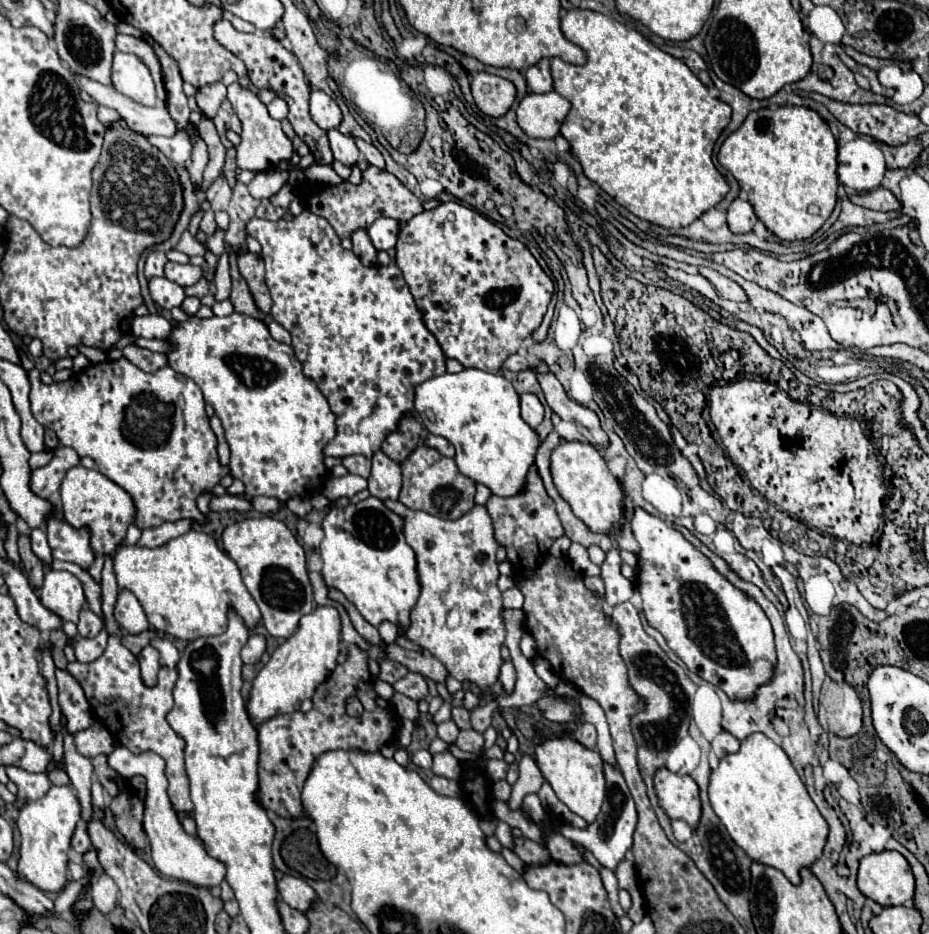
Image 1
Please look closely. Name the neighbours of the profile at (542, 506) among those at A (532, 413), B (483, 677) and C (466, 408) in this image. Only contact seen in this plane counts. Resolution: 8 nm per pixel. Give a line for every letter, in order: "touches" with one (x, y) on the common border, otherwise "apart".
A: apart
B: touches (492, 525)
C: touches (517, 492)

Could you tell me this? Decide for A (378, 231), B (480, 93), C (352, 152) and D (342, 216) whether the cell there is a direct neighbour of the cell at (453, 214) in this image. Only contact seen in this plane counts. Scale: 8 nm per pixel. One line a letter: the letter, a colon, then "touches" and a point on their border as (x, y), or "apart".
A: touches (397, 237)
B: apart
C: apart
D: touches (414, 215)

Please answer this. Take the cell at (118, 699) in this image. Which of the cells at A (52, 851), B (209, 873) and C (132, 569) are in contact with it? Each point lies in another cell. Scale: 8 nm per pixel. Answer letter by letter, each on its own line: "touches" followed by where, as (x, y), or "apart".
A: apart
B: touches (164, 771)
C: touches (114, 573)

